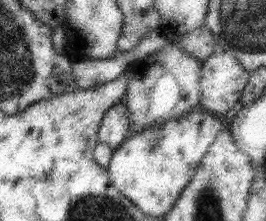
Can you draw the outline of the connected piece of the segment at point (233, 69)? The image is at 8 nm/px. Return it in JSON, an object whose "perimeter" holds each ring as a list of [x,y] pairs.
{"perimeter":[[[218,50],[202,63],[200,111],[226,114],[239,101],[241,92],[250,78],[242,63],[227,52]]]}

